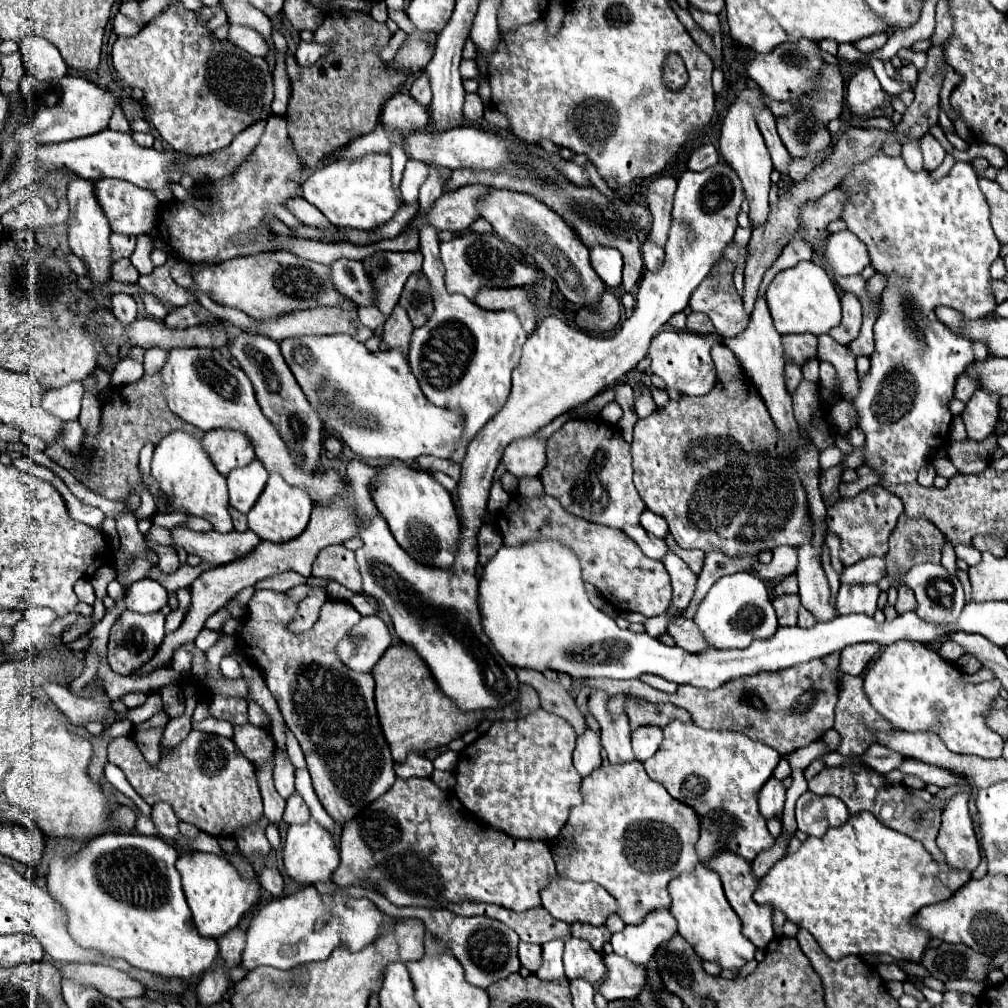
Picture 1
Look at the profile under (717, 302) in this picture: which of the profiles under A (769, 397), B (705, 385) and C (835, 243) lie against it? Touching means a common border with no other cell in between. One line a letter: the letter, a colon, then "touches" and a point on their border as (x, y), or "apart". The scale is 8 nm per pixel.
A: touches (740, 332)
B: touches (719, 333)
C: apart

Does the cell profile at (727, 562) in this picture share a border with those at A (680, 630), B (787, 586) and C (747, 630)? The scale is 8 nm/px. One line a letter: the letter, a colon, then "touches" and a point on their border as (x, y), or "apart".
A: touches (686, 619)
B: apart
C: touches (715, 582)

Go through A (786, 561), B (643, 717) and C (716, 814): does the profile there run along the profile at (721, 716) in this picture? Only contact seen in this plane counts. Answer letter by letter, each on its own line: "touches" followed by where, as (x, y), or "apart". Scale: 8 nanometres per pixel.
A: apart
B: touches (664, 702)
C: touches (739, 732)

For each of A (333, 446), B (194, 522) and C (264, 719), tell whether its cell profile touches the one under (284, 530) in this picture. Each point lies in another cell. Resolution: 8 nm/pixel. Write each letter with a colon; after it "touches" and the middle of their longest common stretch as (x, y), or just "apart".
A: apart
B: apart
C: apart

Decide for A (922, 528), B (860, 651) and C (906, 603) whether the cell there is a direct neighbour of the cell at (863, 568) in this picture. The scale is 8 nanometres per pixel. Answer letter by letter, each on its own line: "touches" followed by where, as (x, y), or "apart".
A: touches (885, 565)
B: apart
C: apart

